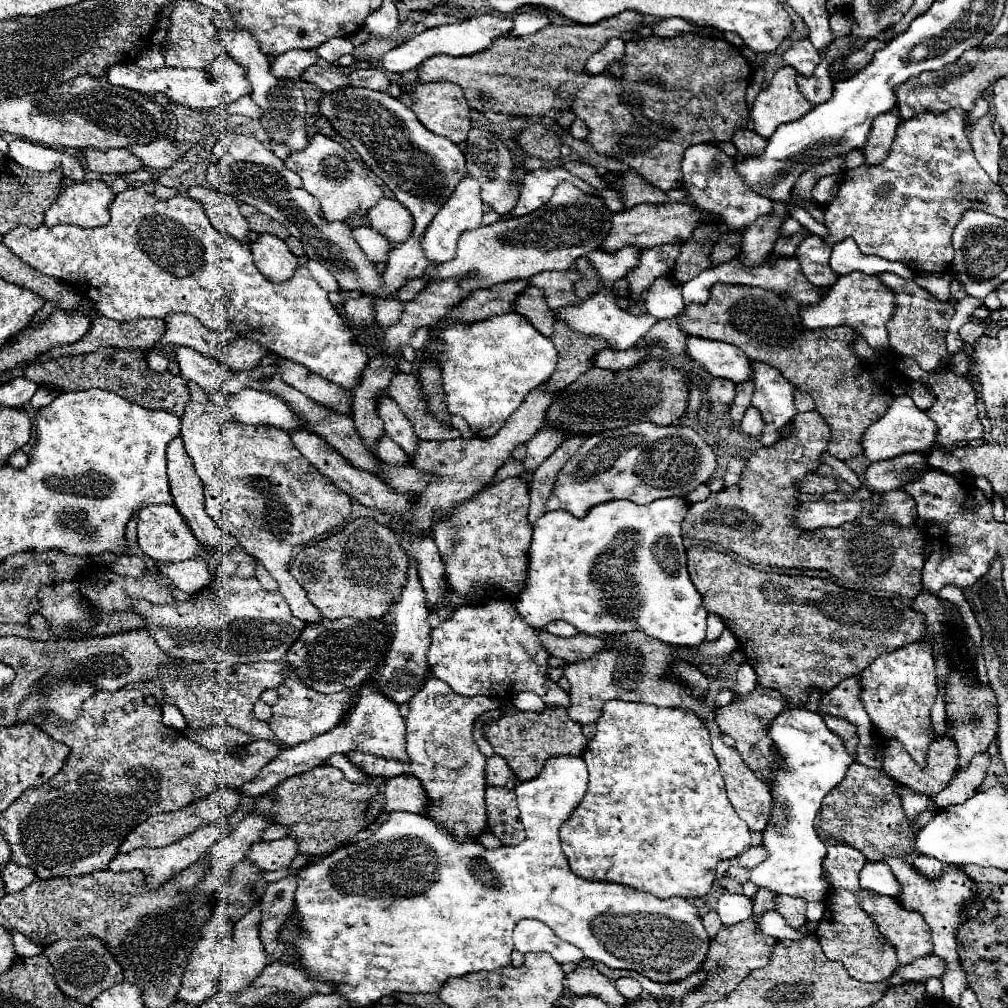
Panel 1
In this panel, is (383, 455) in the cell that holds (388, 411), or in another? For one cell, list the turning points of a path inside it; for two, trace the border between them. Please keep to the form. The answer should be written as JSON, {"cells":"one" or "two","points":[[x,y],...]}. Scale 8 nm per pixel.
{"cells":"two","points":[[385,434],[388,437],[390,437],[392,441],[398,443],[398,445],[400,445],[400,447],[406,452],[406,455],[409,455],[411,458]]}

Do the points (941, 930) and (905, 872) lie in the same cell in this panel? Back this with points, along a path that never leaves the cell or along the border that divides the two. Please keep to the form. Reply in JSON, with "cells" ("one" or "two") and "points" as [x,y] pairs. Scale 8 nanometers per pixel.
{"cells":"one","points":[[940,930],[925,897]]}

